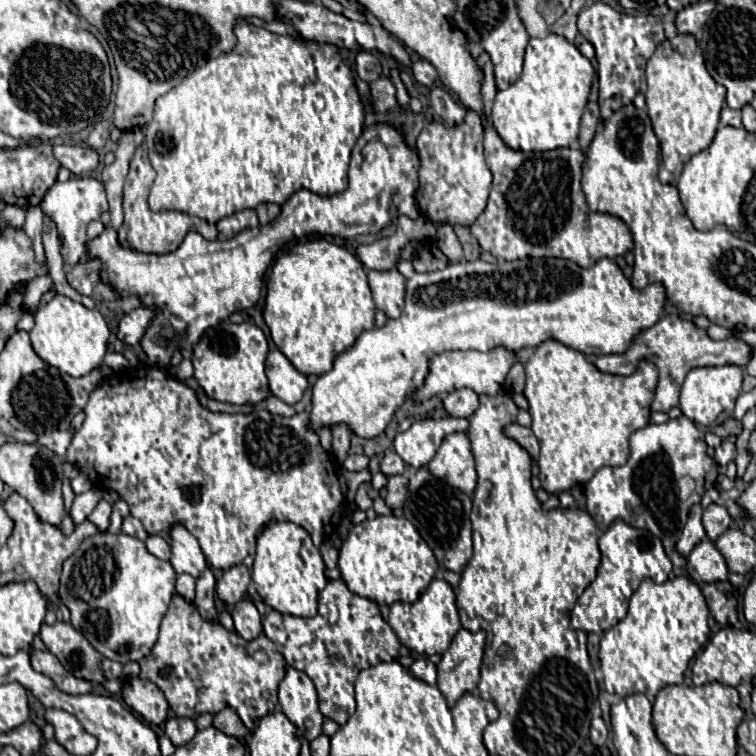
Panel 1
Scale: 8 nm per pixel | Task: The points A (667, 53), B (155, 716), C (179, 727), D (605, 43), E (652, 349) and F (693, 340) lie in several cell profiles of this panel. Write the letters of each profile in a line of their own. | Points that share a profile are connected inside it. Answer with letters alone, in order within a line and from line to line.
A
B
C
D
E F

